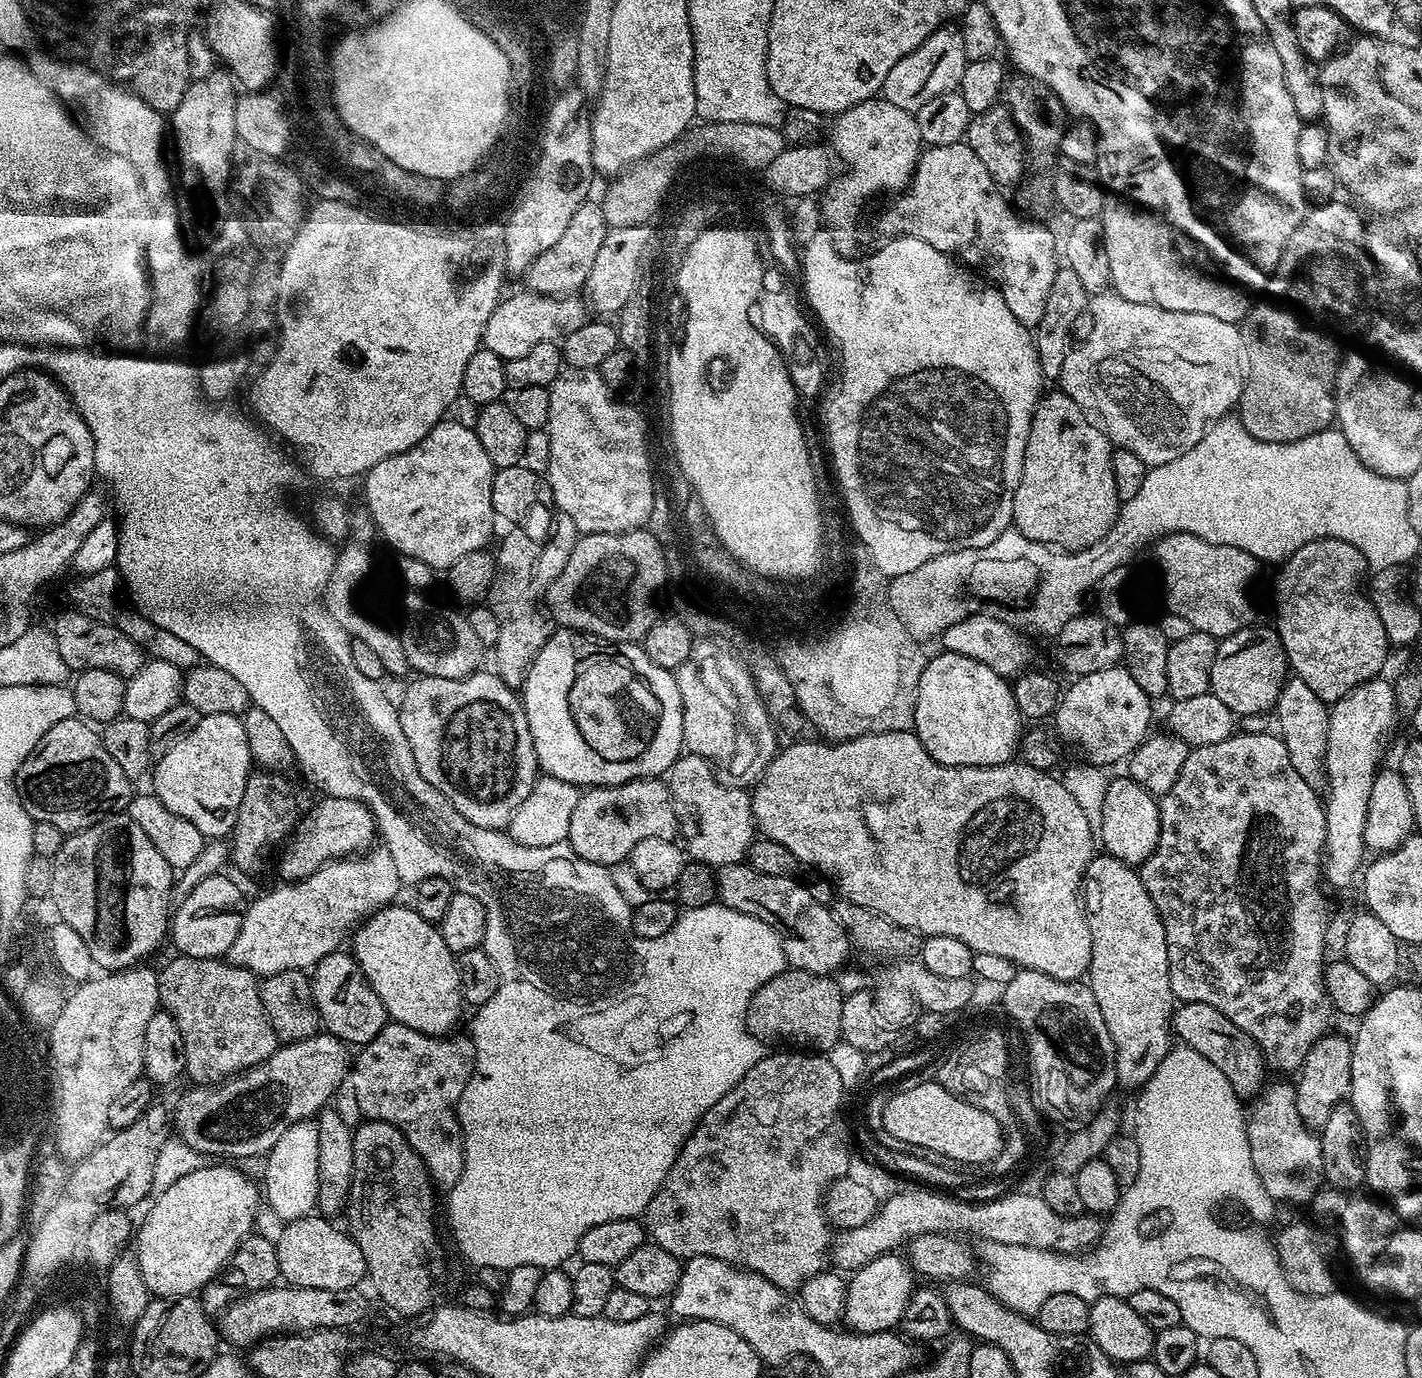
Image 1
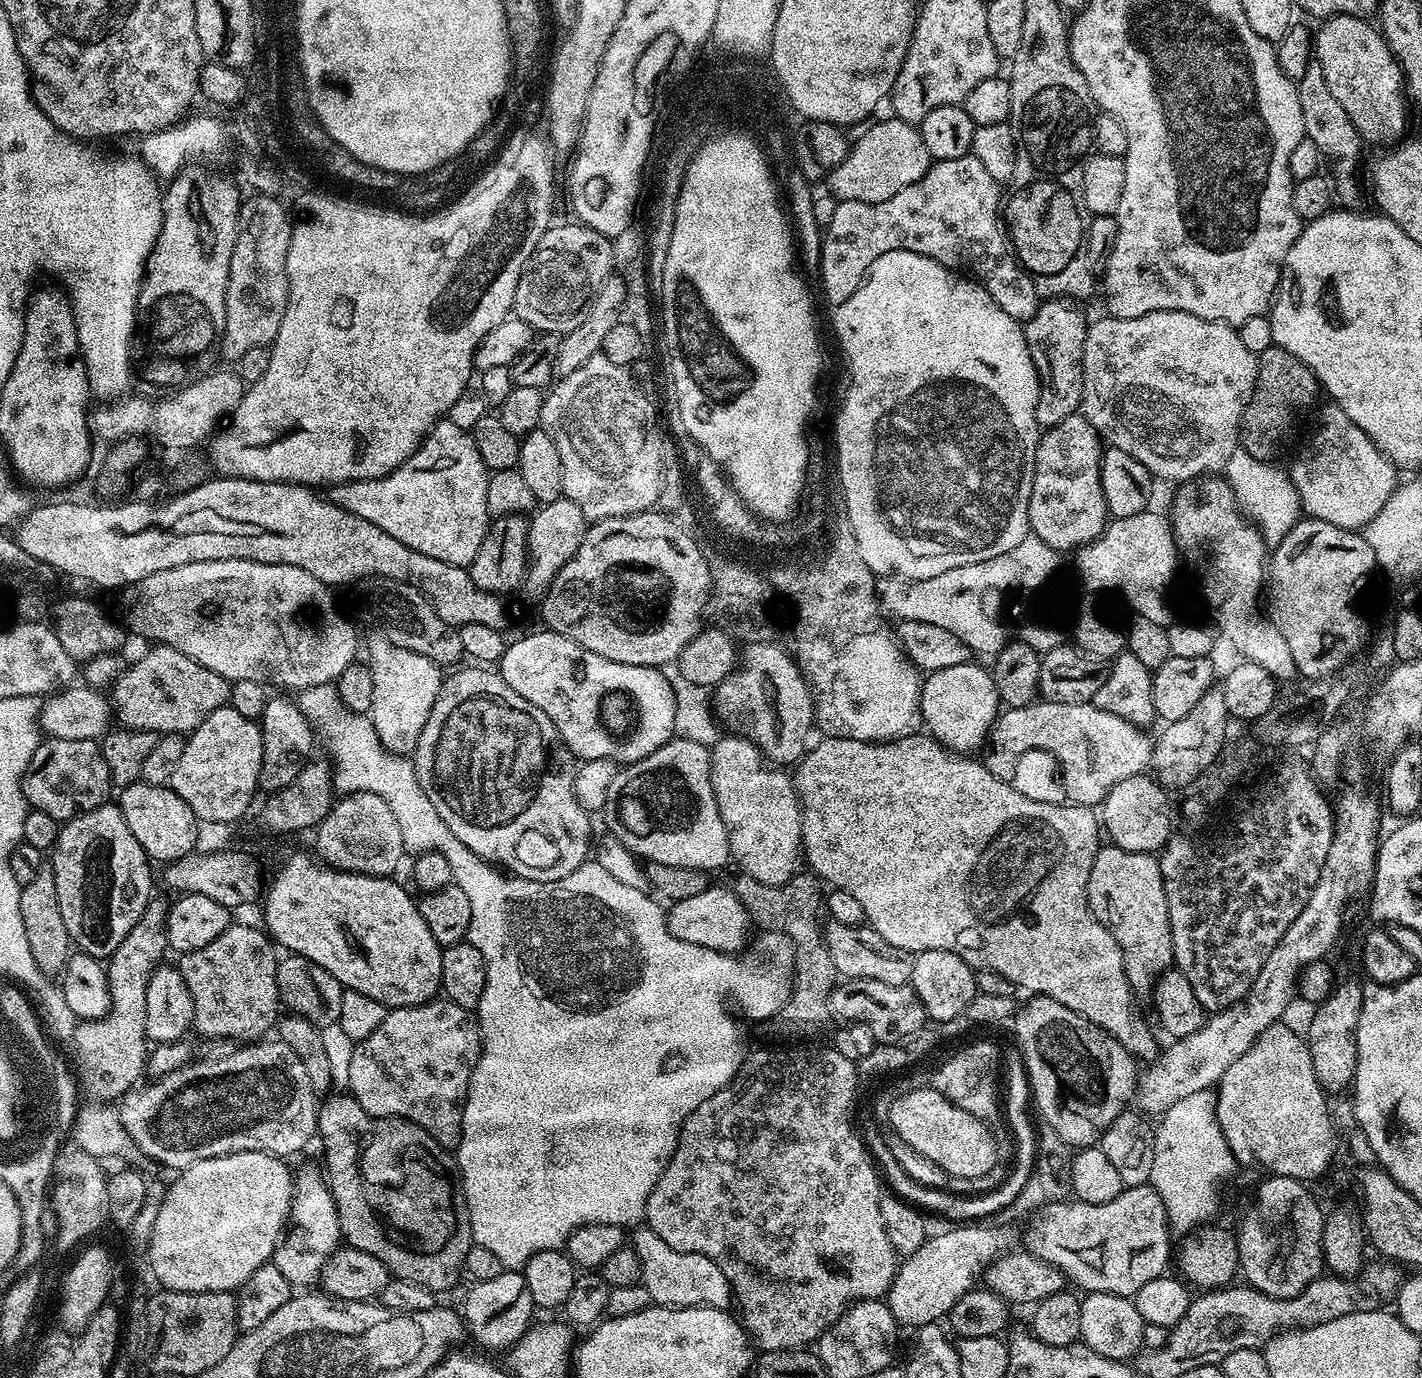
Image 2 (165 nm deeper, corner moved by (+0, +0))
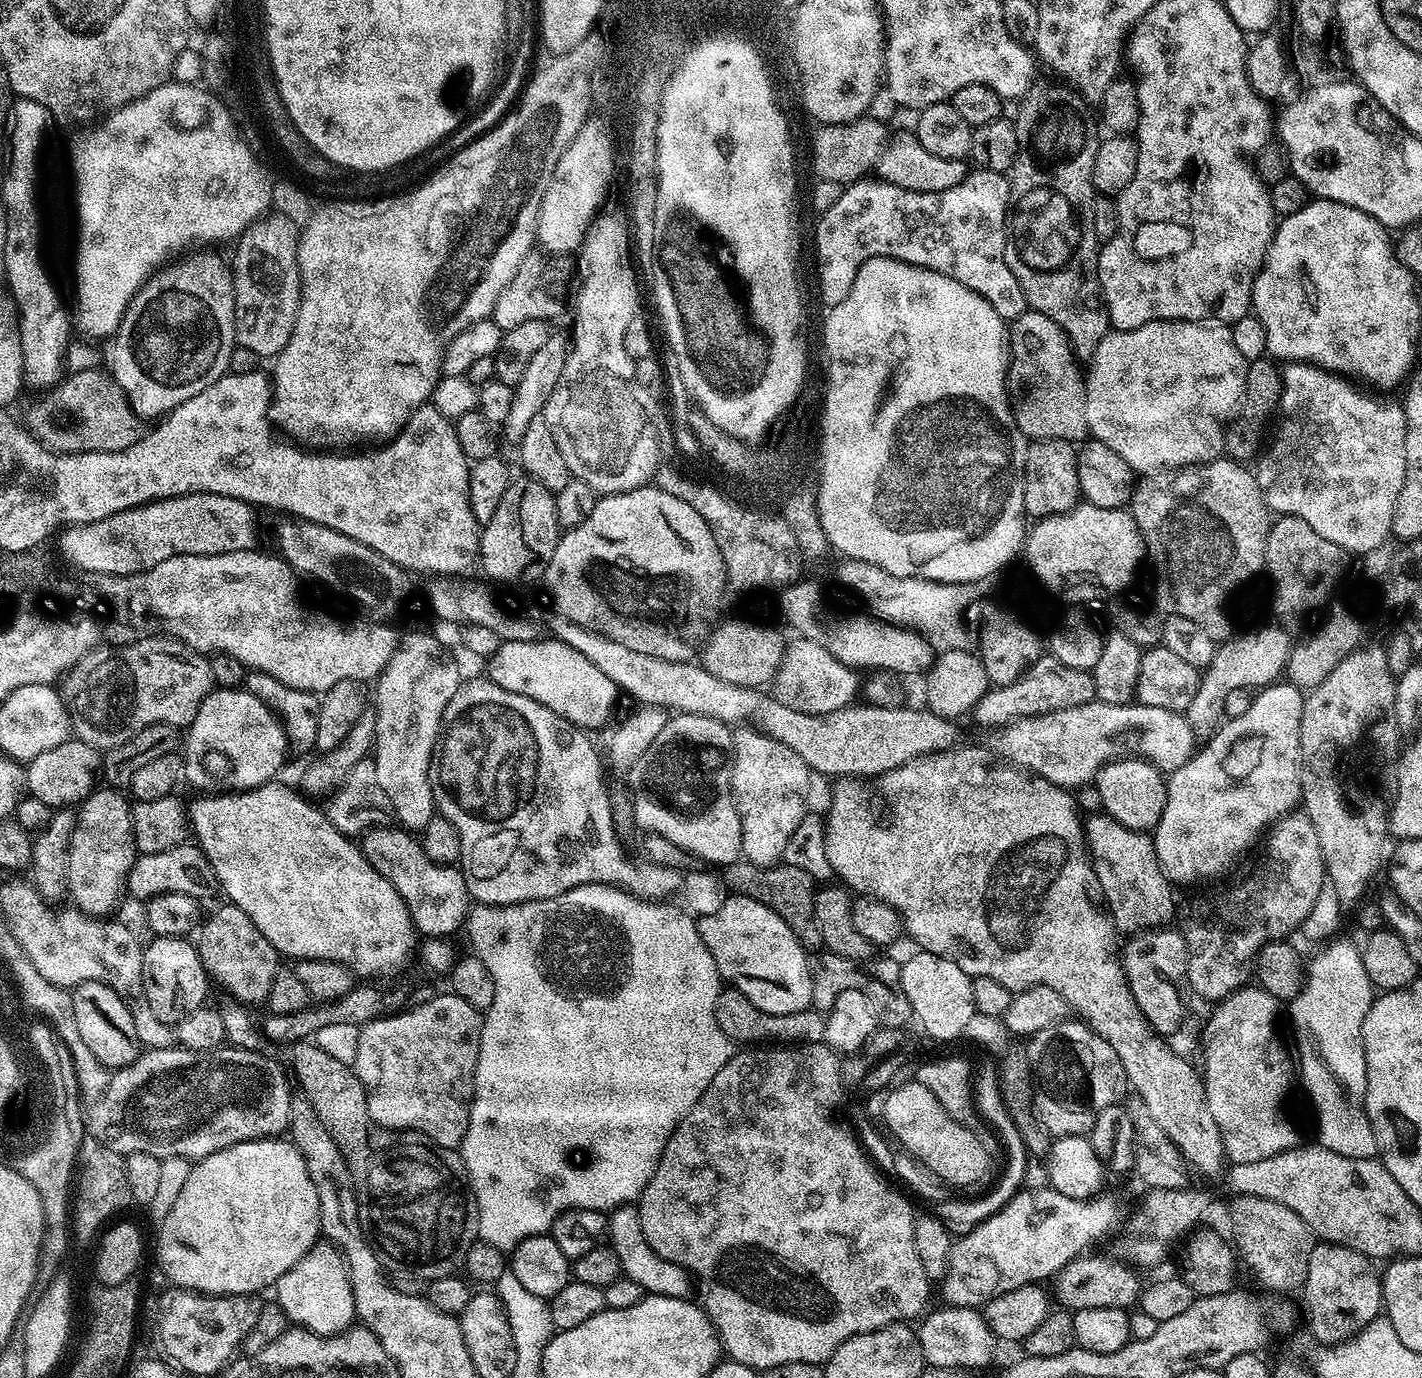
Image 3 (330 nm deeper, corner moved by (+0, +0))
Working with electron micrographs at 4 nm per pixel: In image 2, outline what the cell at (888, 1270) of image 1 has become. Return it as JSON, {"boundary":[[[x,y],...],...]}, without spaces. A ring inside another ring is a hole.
{"boundary":[[[976,1222],[969,1223],[967,1226],[949,1227],[949,1232],[944,1232],[941,1236],[936,1234],[929,1235],[924,1245],[917,1252],[913,1252],[897,1267],[896,1277],[890,1287],[886,1303],[888,1309],[894,1314],[897,1325],[917,1330],[927,1324],[934,1324],[943,1321],[958,1302],[967,1292],[971,1292],[977,1287],[976,1280],[982,1274],[989,1271],[990,1265],[1009,1247],[1008,1232],[1004,1228],[979,1228],[981,1225]]]}

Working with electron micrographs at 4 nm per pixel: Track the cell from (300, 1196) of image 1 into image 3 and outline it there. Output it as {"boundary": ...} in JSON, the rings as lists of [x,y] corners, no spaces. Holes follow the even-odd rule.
{"boundary":[[[317,1243],[296,1265],[286,1270],[286,1274],[282,1274],[282,1278],[276,1280],[274,1291],[275,1303],[287,1314],[289,1321],[315,1336],[344,1334],[357,1319],[348,1267],[331,1243]]]}

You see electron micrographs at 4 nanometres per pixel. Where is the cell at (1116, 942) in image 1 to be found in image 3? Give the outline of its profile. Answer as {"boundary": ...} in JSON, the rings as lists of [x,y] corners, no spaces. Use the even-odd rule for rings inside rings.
{"boundary":[[[1096,810],[1092,817],[1083,821],[1084,835],[1090,853],[1090,859],[1094,869],[1094,880],[1104,891],[1108,899],[1106,903],[1110,919],[1121,933],[1135,934],[1150,928],[1162,928],[1169,923],[1168,920],[1176,912],[1176,900],[1172,897],[1174,891],[1168,876],[1164,873],[1158,862],[1156,853],[1156,841],[1147,832],[1139,832],[1133,828],[1127,828],[1103,810]]]}

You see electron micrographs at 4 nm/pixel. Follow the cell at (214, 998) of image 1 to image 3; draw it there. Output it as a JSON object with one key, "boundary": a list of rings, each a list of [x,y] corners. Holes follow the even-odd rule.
{"boundary":[[[224,902],[206,920],[207,916],[198,928],[198,947],[202,966],[209,977],[228,988],[234,995],[231,997],[237,1001],[263,1005],[270,994],[270,986],[274,986],[276,973],[282,968],[282,957],[276,947],[268,941],[266,934],[262,934],[262,930],[258,930],[258,926],[254,926],[254,922],[250,922],[250,914],[237,904]]]}

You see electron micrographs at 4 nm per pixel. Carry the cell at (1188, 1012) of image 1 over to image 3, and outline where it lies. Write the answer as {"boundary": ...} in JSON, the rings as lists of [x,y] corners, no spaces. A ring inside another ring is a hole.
{"boundary":[[[1172,926],[1150,928],[1137,932],[1131,937],[1128,945],[1122,948],[1122,963],[1128,979],[1134,1002],[1142,1010],[1150,1025],[1157,1034],[1168,1038],[1184,1024],[1184,1015],[1188,1008],[1184,1005],[1184,992],[1189,991],[1187,979],[1188,946],[1185,933],[1175,932]]]}

